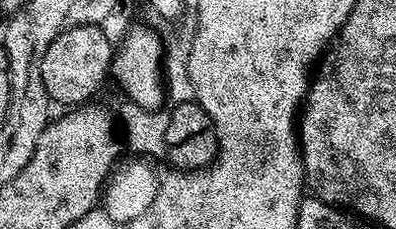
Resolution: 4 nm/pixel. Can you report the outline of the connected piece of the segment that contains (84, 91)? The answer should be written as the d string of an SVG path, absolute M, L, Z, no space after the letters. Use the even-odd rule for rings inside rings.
M80 25L60 33L52 45L48 45L48 53L44 53L40 73L44 77L44 89L48 89L51 100L55 104L86 105L102 86L112 71L112 60L115 48L110 48L110 39L98 25Z

